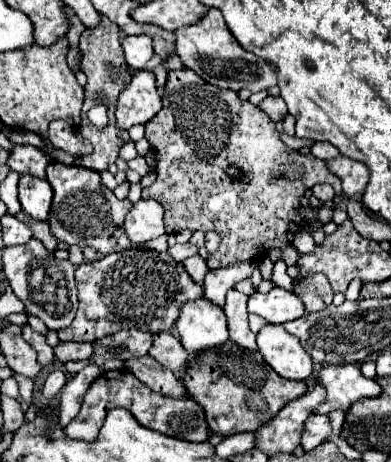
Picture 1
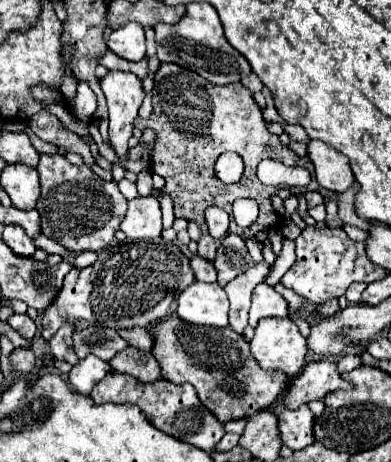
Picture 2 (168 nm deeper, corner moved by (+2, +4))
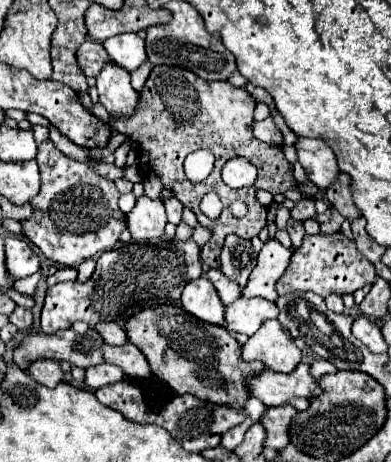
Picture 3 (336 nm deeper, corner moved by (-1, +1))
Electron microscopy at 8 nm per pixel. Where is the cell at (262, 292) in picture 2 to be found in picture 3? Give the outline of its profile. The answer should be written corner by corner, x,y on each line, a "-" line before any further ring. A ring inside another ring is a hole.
240,298
226,306
224,326
230,332
252,336
264,320
276,316
278,316
278,308
274,302
268,302
264,298

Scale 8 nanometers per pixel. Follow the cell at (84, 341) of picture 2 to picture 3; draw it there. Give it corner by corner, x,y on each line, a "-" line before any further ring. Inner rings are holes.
72,328
56,334
28,334
20,346
14,348
14,362
22,370
28,370
28,366
38,358
52,358
60,362
66,360
80,368
104,362
102,348
98,346
98,332
92,328
86,334
76,334

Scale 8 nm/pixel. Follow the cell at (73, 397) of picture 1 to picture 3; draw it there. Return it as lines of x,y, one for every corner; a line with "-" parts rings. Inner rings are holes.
98,364
98,366
90,366
90,368
86,368
86,386
90,388
90,390
98,390
98,388
102,388
102,386
108,386
108,384
114,384
114,382
120,382
120,380
124,380
126,378
126,374
118,368
118,366
114,366
114,364

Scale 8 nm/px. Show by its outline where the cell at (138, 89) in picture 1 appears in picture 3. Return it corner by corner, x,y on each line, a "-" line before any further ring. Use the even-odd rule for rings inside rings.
114,62
104,64
100,74
96,76
96,88
100,104
116,116
128,116
134,114
134,108
138,104
138,92
130,84
130,74
124,72

